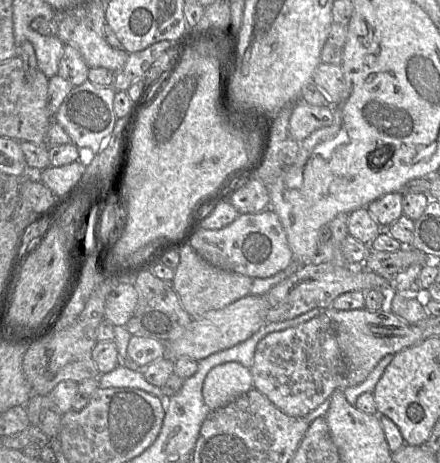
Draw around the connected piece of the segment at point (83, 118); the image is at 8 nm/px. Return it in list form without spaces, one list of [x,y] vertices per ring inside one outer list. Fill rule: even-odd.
[[[86,80],[69,92],[54,115],[54,120],[63,127],[78,148],[89,148],[97,154],[113,131],[117,120],[113,108],[116,92],[112,86],[103,87]]]

